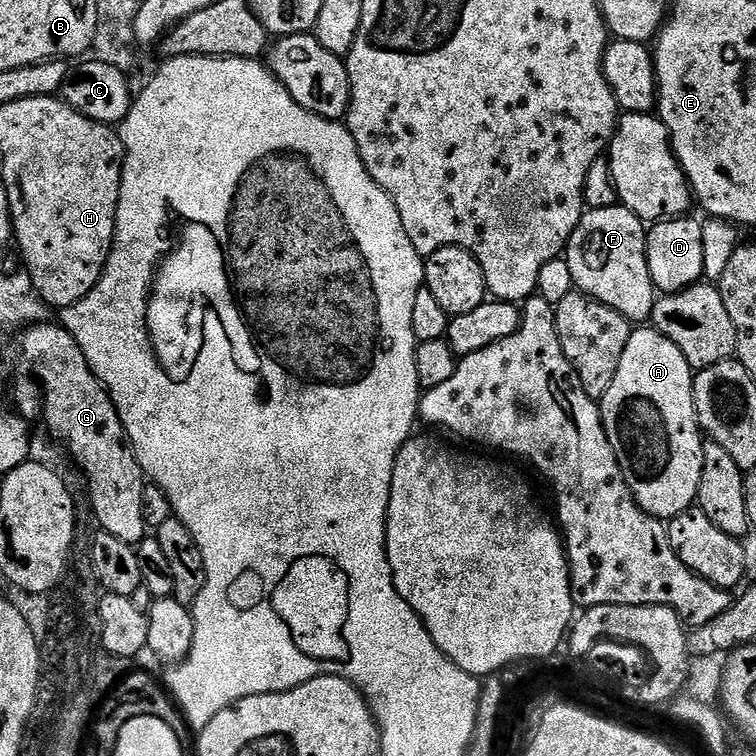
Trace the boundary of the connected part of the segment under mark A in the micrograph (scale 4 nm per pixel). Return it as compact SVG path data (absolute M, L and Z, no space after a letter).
M640 326L633 331L630 342L626 342L618 374L614 374L610 390L606 390L604 399L599 401L604 429L610 446L614 446L618 466L622 466L626 486L632 491L632 497L643 512L665 522L697 503L696 495L702 478L705 441L702 439L694 406L693 379L694 369L686 362L682 350L678 350L670 338L655 328Z

